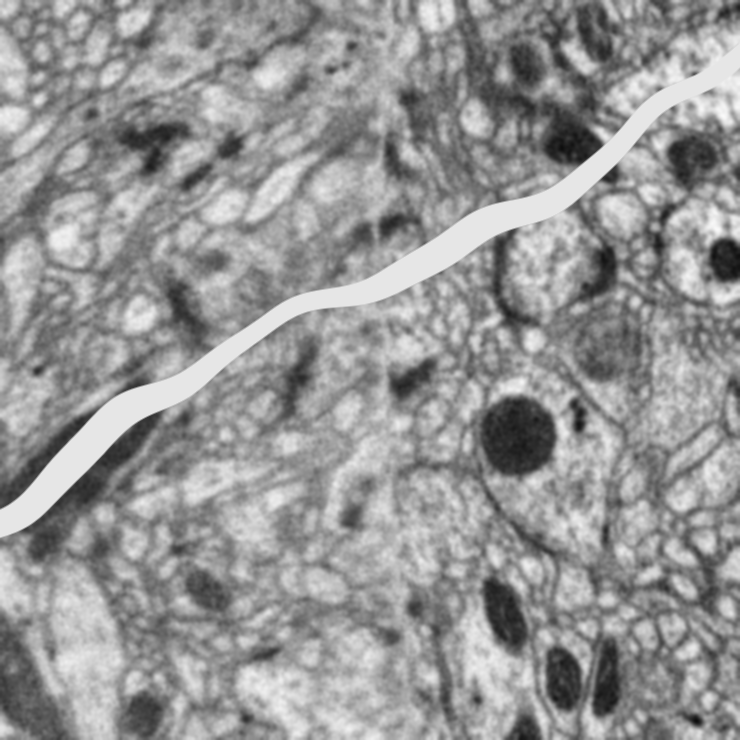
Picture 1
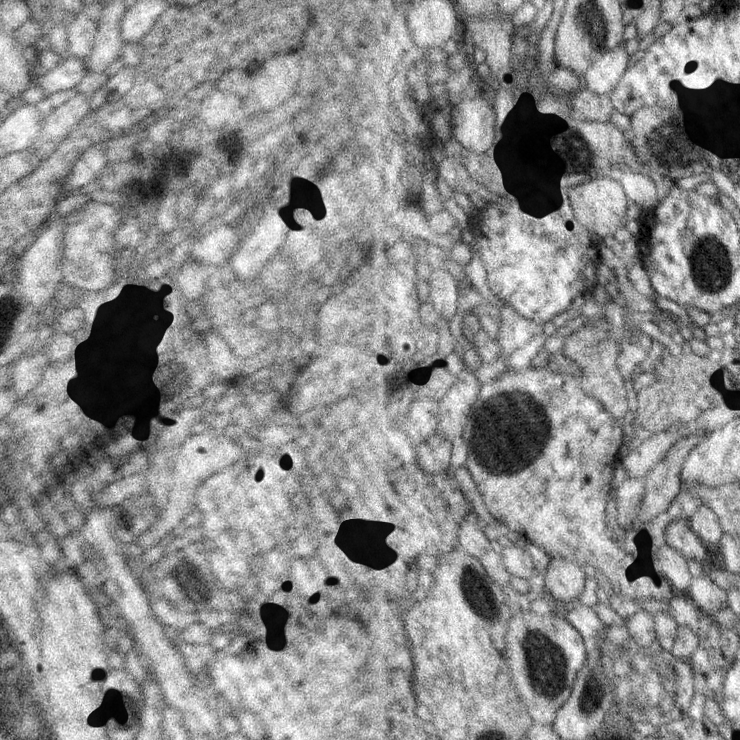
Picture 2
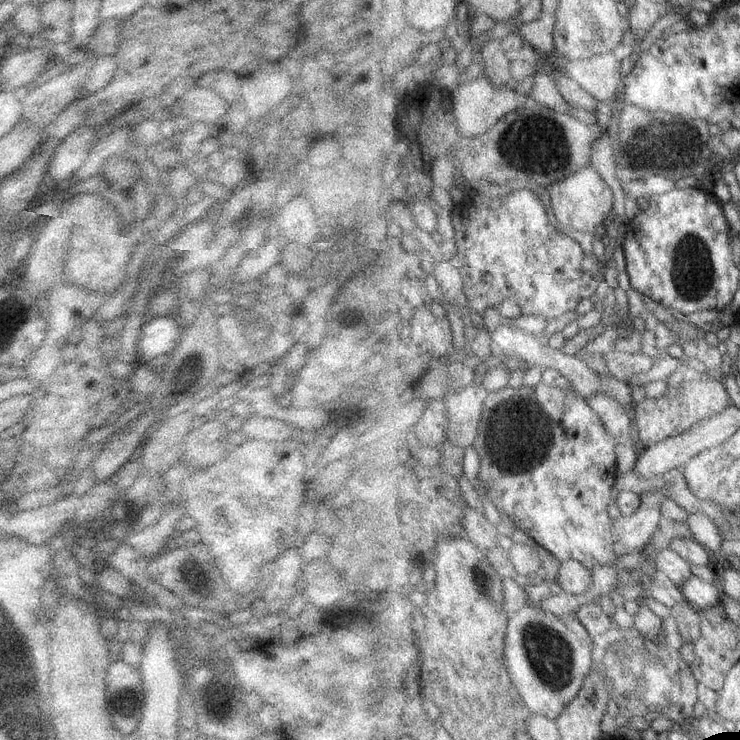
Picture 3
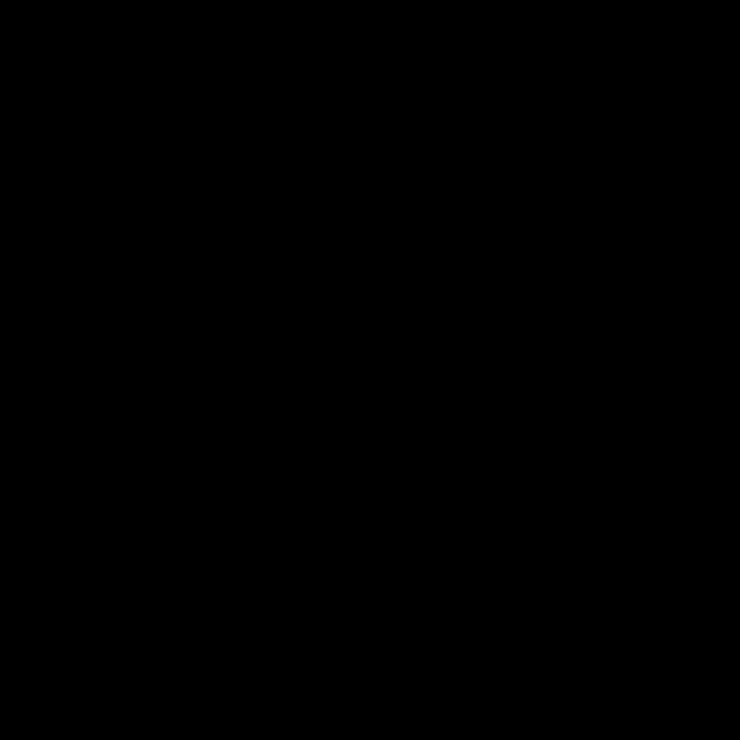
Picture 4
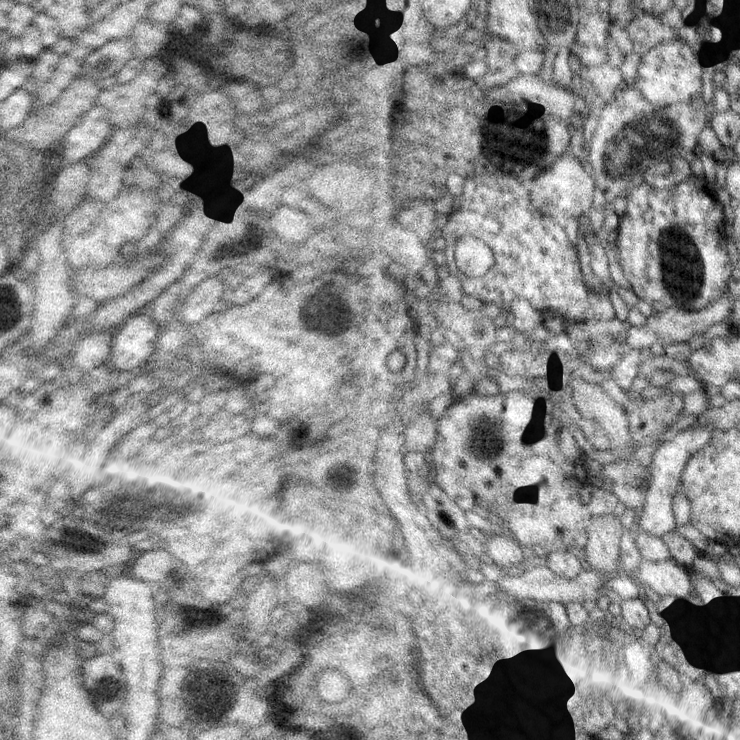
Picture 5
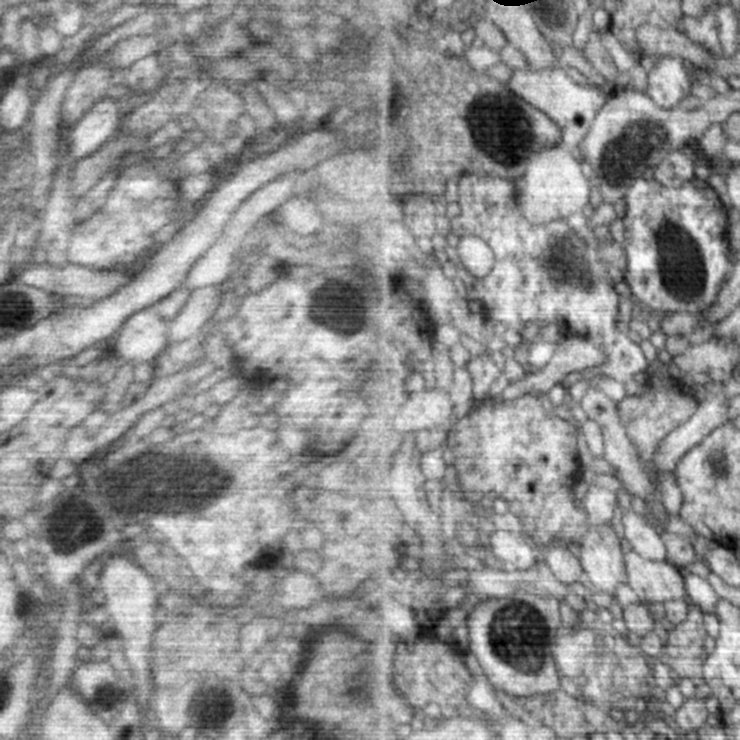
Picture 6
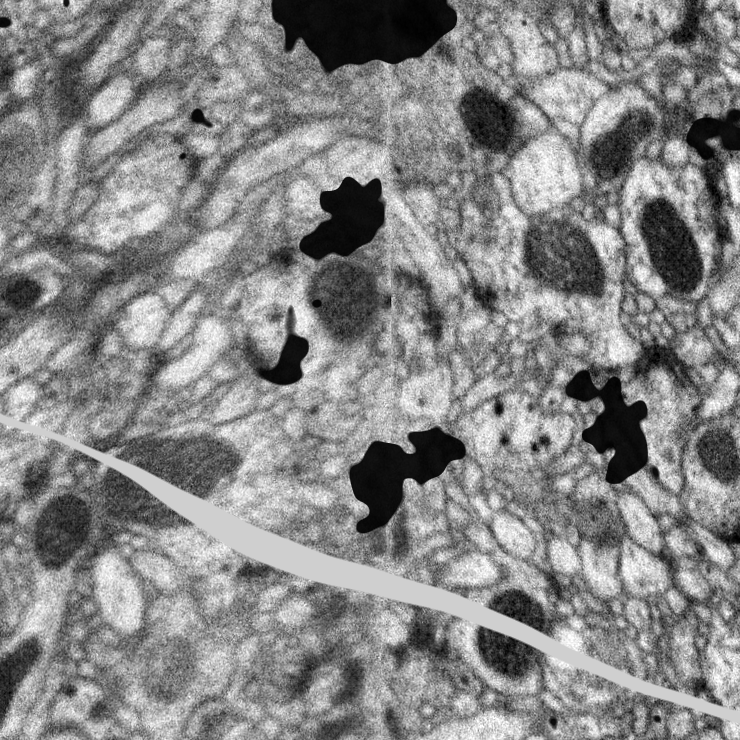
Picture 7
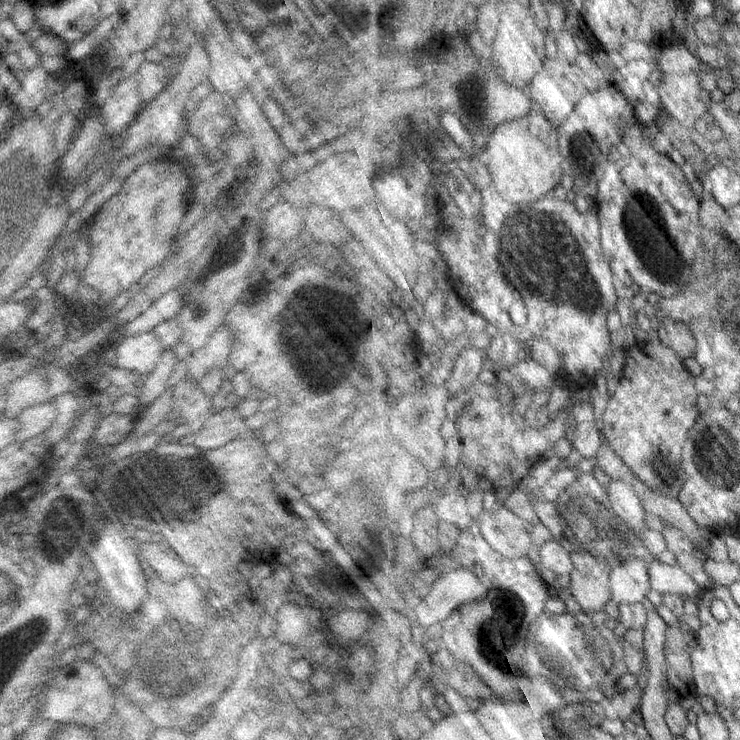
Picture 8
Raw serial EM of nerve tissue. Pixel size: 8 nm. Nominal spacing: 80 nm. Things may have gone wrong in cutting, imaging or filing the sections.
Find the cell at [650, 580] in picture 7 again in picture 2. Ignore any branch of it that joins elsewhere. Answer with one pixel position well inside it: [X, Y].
[704, 592]

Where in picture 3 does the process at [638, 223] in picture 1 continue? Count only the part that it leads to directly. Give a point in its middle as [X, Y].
[583, 202]

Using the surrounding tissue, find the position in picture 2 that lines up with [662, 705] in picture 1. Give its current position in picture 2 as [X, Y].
[656, 706]

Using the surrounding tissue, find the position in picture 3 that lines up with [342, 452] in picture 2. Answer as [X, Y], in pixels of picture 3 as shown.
[350, 446]

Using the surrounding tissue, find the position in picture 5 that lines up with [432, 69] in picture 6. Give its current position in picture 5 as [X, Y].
[435, 81]

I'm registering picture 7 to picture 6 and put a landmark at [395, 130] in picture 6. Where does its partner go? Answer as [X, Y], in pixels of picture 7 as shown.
[398, 123]

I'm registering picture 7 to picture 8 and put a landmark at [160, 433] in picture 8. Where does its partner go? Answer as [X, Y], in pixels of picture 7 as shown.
[160, 414]

